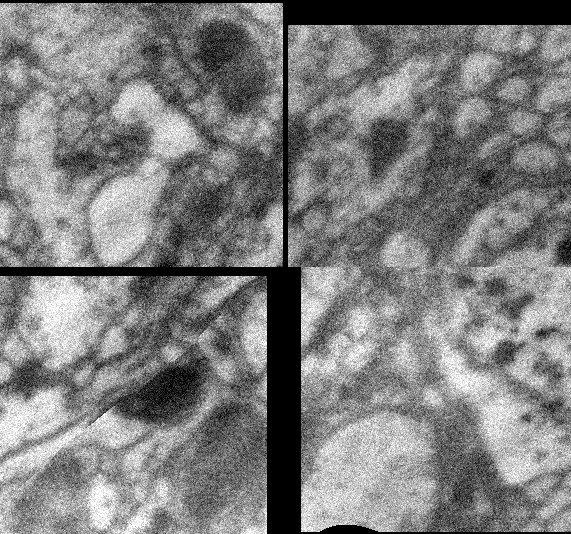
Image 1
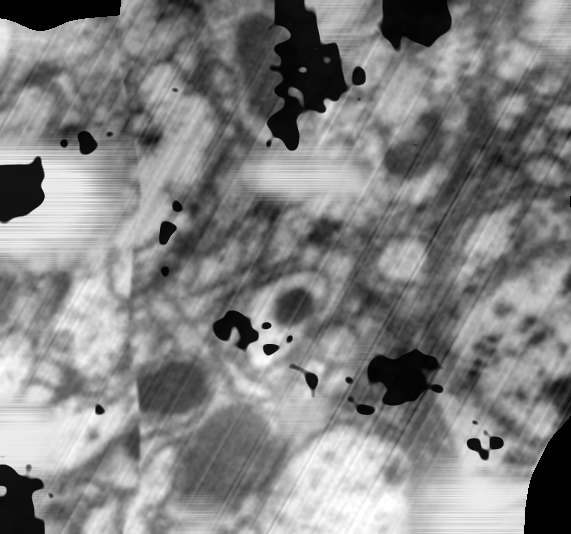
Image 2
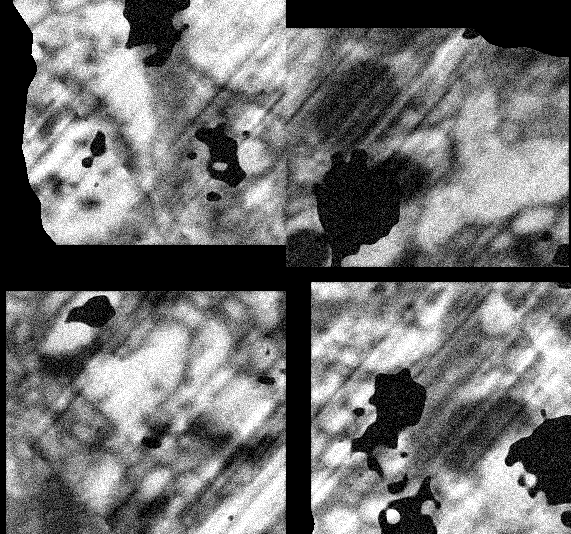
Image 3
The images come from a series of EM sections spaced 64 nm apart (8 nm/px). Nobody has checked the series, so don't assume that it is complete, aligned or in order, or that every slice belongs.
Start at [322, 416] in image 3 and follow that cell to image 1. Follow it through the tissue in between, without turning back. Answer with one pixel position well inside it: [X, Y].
[565, 131]

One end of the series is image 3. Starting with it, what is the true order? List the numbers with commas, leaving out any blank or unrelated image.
3, 2, 1

